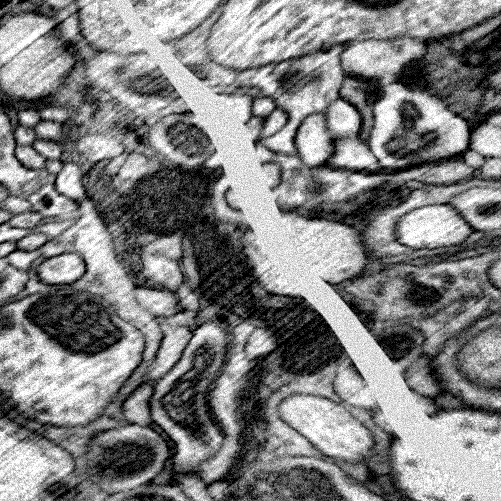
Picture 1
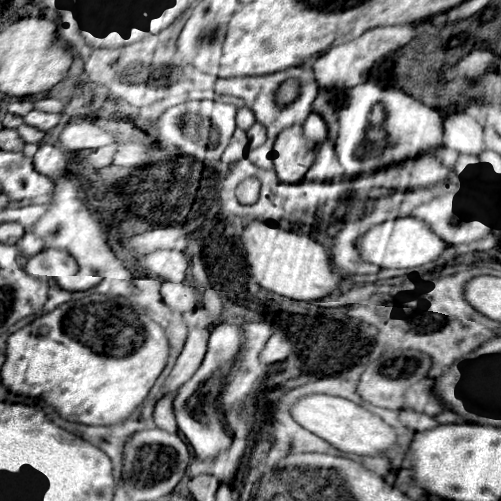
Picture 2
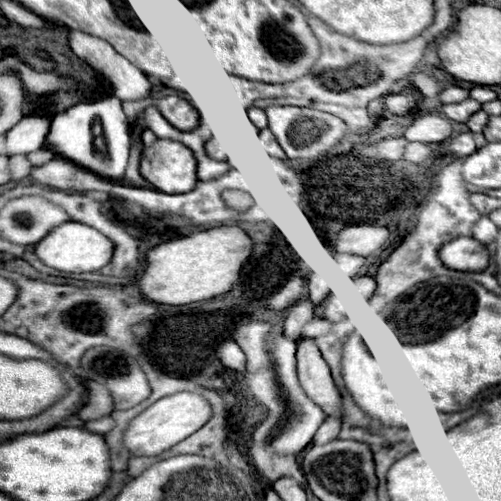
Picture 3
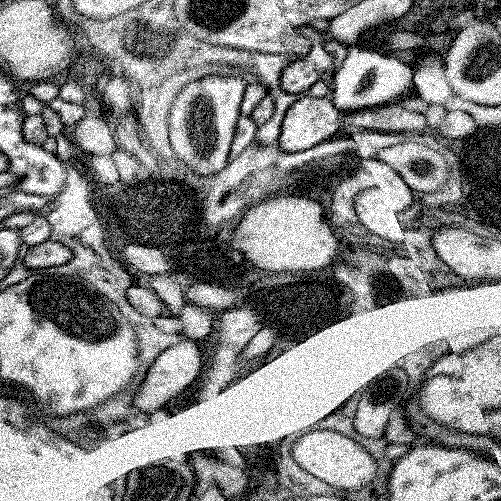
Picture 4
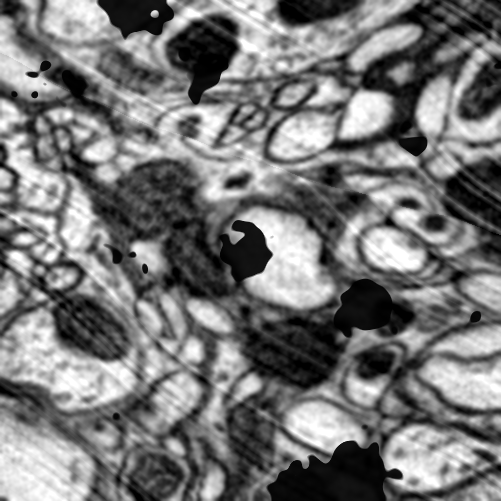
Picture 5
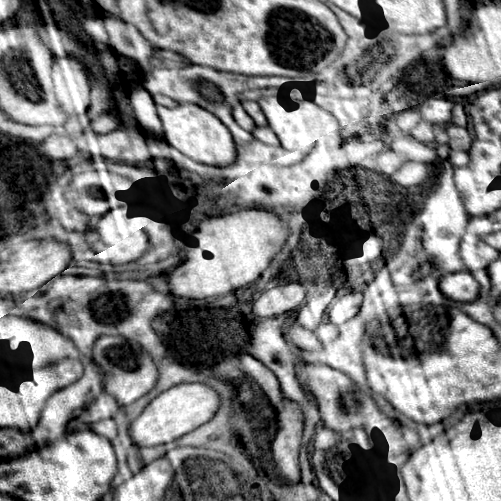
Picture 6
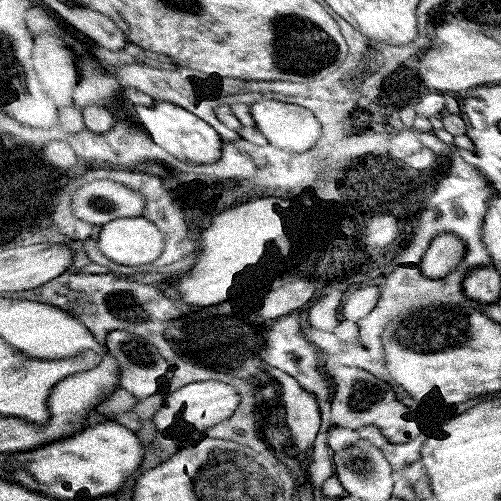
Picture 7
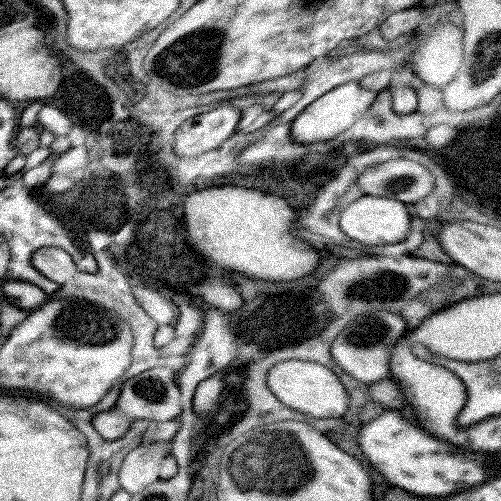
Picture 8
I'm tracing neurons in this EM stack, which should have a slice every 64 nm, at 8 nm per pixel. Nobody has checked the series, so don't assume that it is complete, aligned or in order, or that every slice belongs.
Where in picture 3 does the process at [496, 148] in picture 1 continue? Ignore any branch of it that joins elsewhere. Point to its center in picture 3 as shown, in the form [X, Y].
[31, 133]

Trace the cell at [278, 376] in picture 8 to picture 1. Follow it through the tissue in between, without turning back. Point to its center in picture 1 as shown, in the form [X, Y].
[329, 427]

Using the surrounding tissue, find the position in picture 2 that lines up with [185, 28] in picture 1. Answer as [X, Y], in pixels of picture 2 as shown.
[166, 26]

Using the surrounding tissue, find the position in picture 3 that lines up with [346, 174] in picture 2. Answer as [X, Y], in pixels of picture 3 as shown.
[113, 183]

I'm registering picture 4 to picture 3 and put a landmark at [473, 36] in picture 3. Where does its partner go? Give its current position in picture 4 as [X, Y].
[42, 30]

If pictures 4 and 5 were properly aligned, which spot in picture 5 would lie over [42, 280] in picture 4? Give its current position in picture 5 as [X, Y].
[68, 301]

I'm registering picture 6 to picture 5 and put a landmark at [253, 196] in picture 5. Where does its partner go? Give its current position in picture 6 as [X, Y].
[250, 206]

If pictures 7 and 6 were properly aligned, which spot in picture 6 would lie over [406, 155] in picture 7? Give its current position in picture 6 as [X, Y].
[403, 171]

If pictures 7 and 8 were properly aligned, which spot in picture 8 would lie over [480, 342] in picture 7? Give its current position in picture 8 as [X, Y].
[45, 330]

